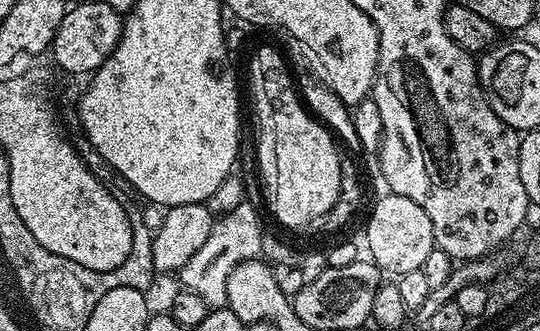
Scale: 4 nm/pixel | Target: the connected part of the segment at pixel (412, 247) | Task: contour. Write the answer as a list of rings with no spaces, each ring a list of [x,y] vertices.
[[[384,193],[384,196],[372,207],[372,216],[368,219],[368,251],[371,262],[381,272],[399,277],[406,273],[414,273],[423,268],[426,257],[437,250],[434,241],[434,225],[430,225],[430,217],[426,217],[426,209],[422,205],[414,205],[410,197]]]

